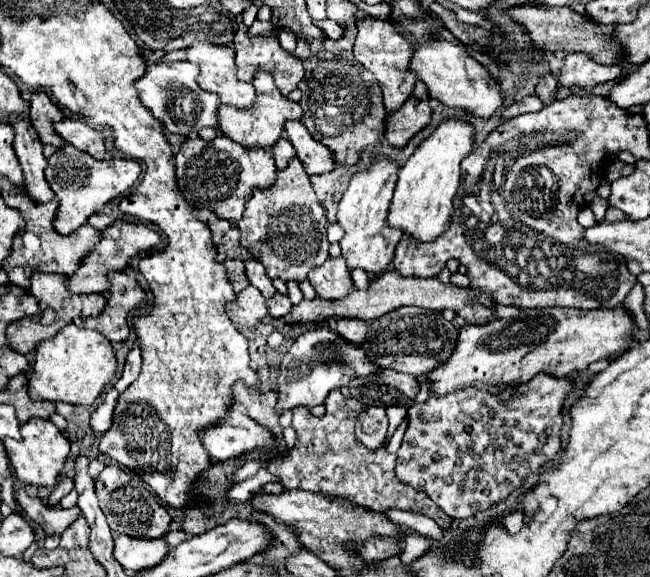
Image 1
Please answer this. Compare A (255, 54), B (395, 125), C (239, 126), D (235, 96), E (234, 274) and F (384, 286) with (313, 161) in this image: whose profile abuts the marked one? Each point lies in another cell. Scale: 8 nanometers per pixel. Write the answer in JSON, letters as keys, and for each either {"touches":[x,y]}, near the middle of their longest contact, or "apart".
{"A":"apart","B":"apart","C":{"touches":[288,122]},"D":"apart","E":"apart","F":"apart"}

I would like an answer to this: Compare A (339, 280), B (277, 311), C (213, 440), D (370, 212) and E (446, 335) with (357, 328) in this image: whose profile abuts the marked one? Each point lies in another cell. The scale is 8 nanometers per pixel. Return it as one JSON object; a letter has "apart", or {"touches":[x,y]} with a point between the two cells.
{"A":"apart","B":"apart","C":"apart","D":"apart","E":{"touches":[367,333]}}

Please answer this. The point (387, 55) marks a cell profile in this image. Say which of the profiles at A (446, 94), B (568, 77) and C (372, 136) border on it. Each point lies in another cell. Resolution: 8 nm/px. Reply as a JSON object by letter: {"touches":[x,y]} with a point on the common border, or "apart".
{"A":{"touches":[412,54]},"B":"apart","C":{"touches":[369,72]}}

